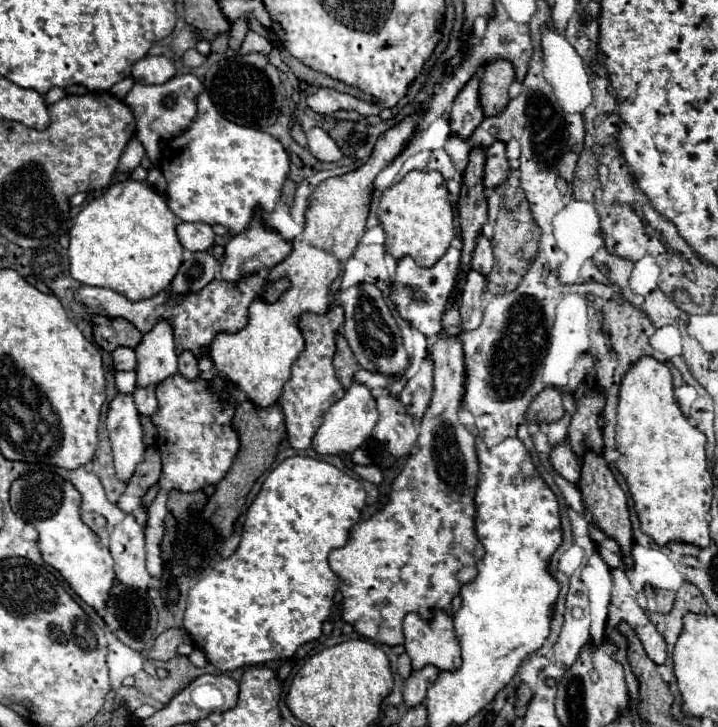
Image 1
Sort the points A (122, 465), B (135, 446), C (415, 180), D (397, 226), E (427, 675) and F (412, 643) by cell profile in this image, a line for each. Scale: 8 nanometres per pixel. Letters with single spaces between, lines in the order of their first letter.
A B
C D
E
F

